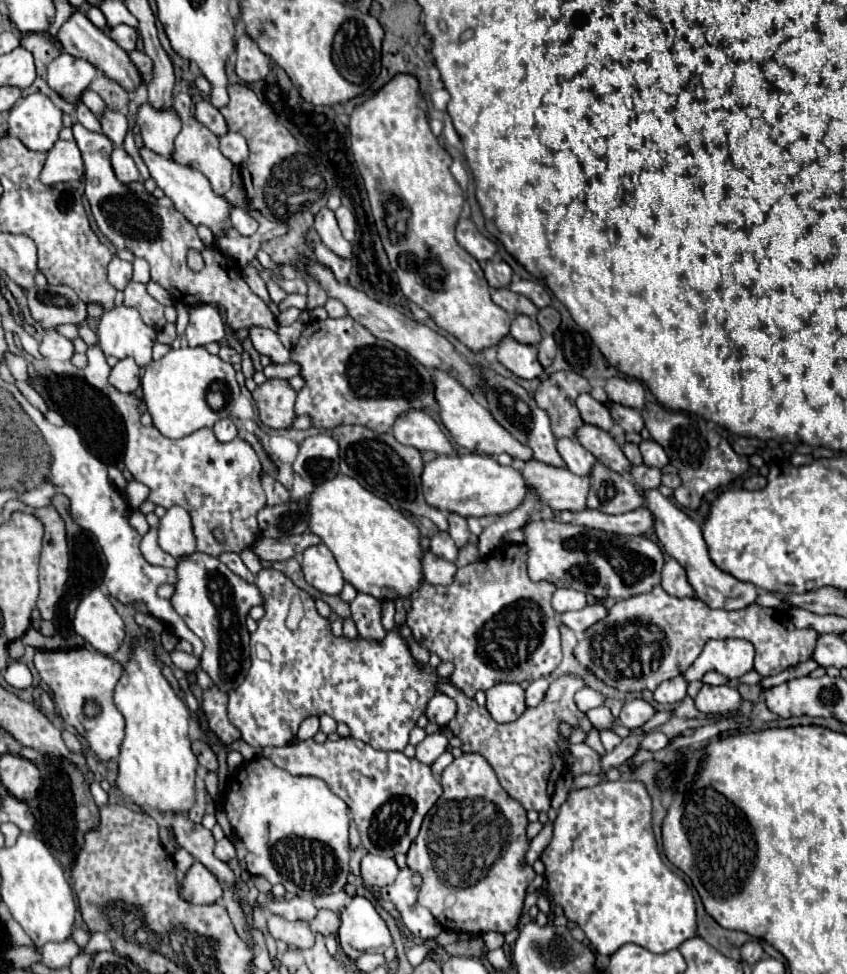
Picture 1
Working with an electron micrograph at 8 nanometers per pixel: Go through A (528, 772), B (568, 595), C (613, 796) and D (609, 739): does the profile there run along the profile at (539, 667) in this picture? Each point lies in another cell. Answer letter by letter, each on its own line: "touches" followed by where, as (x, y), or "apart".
A: touches (461, 689)
B: touches (551, 602)
C: apart
D: apart

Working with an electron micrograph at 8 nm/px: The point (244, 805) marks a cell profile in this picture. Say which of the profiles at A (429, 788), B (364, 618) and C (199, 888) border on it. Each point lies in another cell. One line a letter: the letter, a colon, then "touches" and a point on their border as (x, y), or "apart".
A: touches (311, 776)
B: apart
C: apart

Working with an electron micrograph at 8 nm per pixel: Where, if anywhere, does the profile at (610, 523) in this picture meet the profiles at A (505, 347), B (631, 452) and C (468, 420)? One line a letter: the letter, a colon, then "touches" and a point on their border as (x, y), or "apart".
A: apart
B: apart
C: apart

